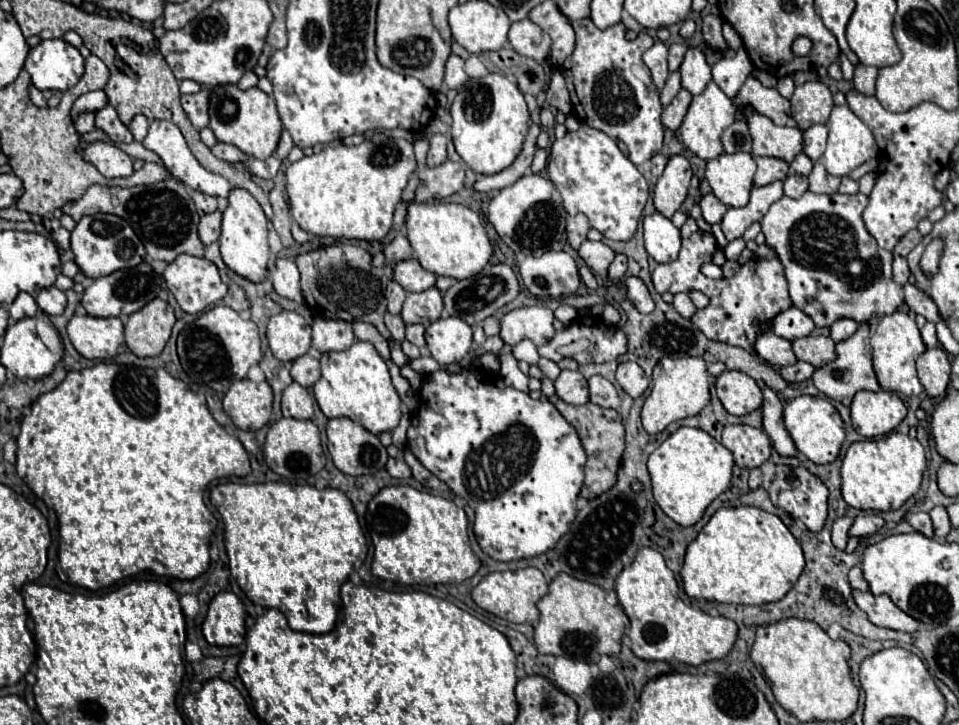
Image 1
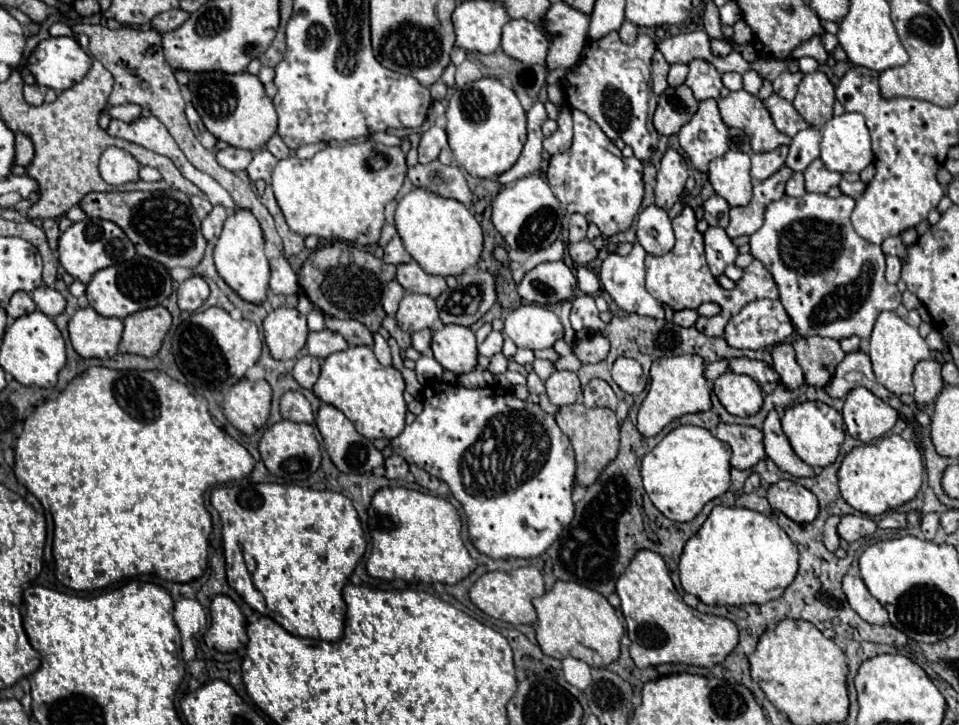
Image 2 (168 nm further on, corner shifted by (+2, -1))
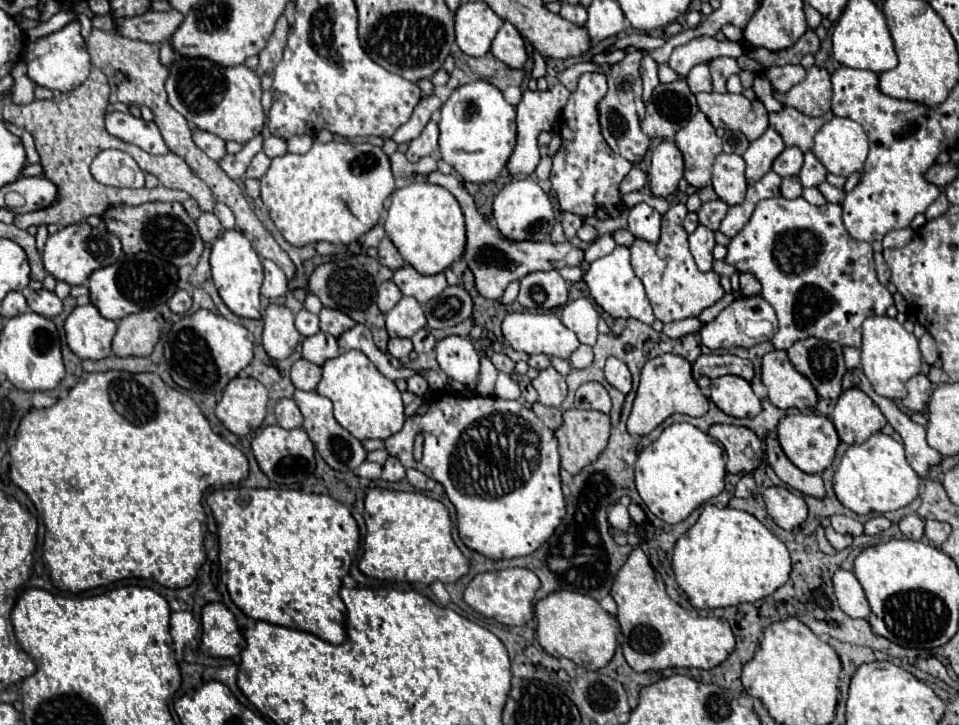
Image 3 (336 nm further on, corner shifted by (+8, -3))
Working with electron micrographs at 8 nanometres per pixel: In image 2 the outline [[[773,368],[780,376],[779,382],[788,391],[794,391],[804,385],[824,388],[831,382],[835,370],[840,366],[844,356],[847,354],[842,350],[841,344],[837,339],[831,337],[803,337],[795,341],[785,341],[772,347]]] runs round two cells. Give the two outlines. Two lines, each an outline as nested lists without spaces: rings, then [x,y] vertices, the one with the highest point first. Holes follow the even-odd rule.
[[[803,337],[792,341],[792,344],[805,383],[812,387],[827,387],[835,375],[835,370],[847,355],[839,341],[831,337]]]
[[[788,340],[772,347],[773,368],[780,376],[779,382],[788,391],[799,389],[805,383],[802,368],[796,361],[792,341]]]

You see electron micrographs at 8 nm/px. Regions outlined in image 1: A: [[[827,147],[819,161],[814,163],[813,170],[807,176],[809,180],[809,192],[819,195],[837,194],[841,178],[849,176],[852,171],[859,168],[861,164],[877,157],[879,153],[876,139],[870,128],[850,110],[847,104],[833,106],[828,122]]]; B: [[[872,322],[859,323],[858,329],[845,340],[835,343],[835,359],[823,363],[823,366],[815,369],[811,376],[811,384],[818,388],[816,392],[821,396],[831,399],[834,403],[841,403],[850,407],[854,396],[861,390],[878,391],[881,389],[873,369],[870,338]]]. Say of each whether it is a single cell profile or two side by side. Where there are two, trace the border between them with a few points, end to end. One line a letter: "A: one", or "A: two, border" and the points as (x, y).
A: two, border (820, 160), (822, 165), (832, 175), (840, 179)
B: one

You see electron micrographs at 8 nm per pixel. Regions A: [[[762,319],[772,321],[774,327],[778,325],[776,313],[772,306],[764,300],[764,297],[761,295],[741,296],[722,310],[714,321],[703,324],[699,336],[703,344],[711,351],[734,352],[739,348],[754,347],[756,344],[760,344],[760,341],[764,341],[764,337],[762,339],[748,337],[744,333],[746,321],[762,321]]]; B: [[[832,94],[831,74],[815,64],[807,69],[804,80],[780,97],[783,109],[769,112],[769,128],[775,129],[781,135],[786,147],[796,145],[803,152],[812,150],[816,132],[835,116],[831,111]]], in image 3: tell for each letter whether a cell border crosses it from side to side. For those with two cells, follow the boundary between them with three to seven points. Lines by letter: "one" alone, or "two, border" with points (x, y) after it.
A: one
B: two, border (783, 106), (793, 106), (810, 116), (819, 116), (830, 110)

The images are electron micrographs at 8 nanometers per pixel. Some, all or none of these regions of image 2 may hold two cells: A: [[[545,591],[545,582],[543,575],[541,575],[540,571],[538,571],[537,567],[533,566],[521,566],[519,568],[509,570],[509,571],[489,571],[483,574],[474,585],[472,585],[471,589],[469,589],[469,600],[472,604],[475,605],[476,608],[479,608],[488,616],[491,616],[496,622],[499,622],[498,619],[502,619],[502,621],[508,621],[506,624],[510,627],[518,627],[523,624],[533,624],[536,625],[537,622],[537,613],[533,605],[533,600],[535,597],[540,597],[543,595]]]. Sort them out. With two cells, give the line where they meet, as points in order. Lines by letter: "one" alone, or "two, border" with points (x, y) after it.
A: one

